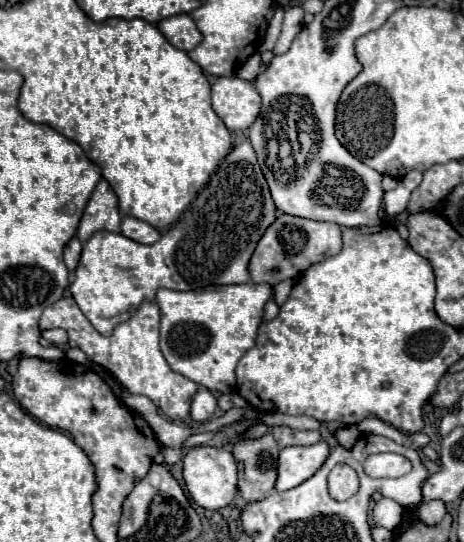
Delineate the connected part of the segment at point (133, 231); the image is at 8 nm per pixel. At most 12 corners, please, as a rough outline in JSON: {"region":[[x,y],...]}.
{"region":[[125,217],[121,233],[151,245],[161,235],[145,221]]}

